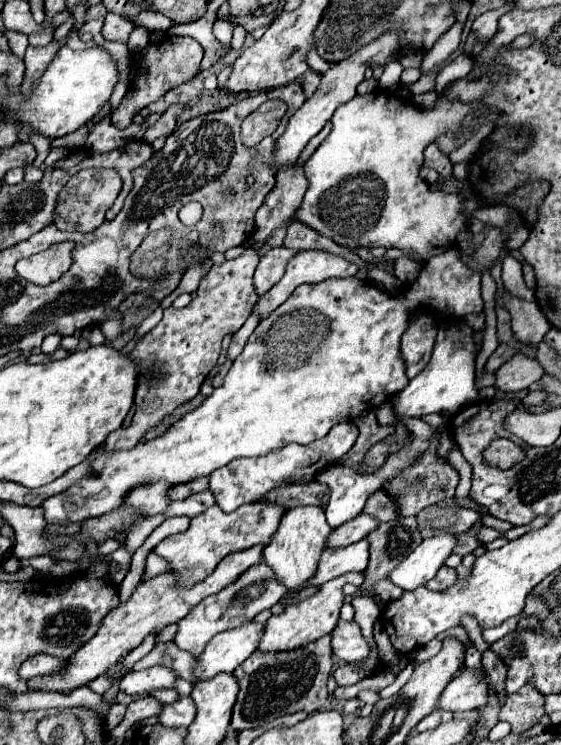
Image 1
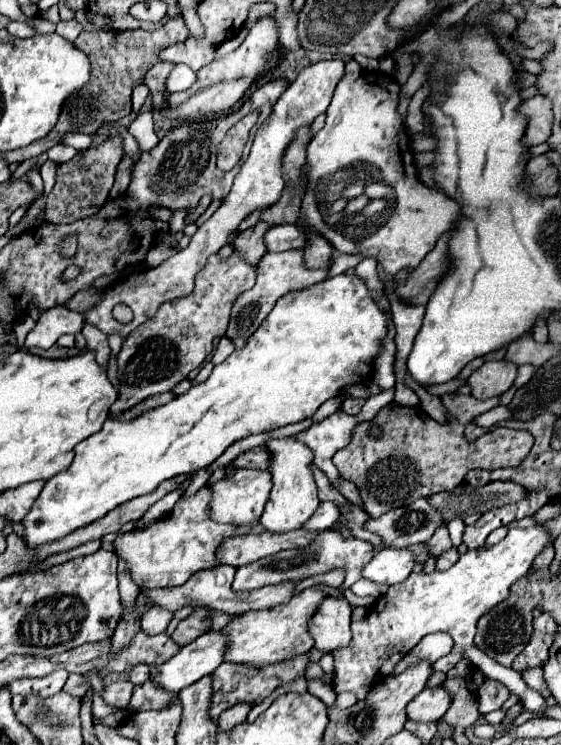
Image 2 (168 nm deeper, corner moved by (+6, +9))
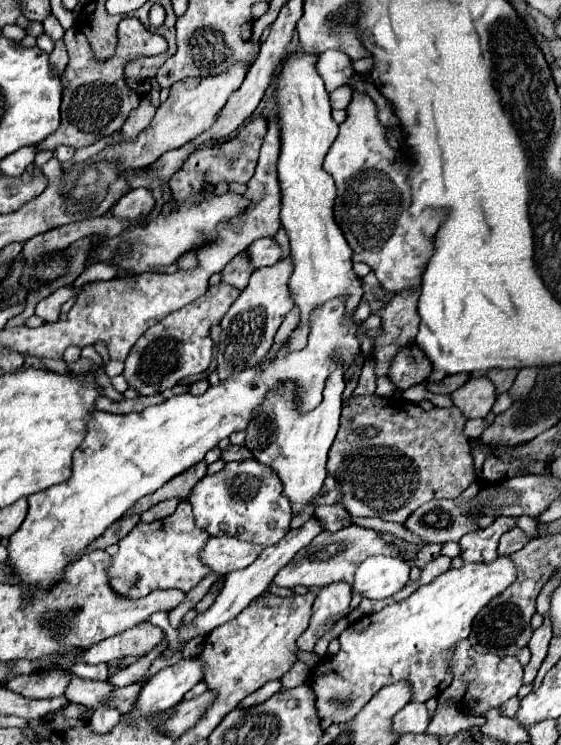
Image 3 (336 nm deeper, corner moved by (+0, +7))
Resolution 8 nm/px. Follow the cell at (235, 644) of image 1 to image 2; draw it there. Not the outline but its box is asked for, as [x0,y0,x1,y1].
[154,630,226,692]

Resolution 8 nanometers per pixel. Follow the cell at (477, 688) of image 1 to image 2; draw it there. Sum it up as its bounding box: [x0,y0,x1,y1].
[406,686,452,722]

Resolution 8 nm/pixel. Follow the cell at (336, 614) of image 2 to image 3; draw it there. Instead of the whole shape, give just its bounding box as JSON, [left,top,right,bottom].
[296,582,352,652]

